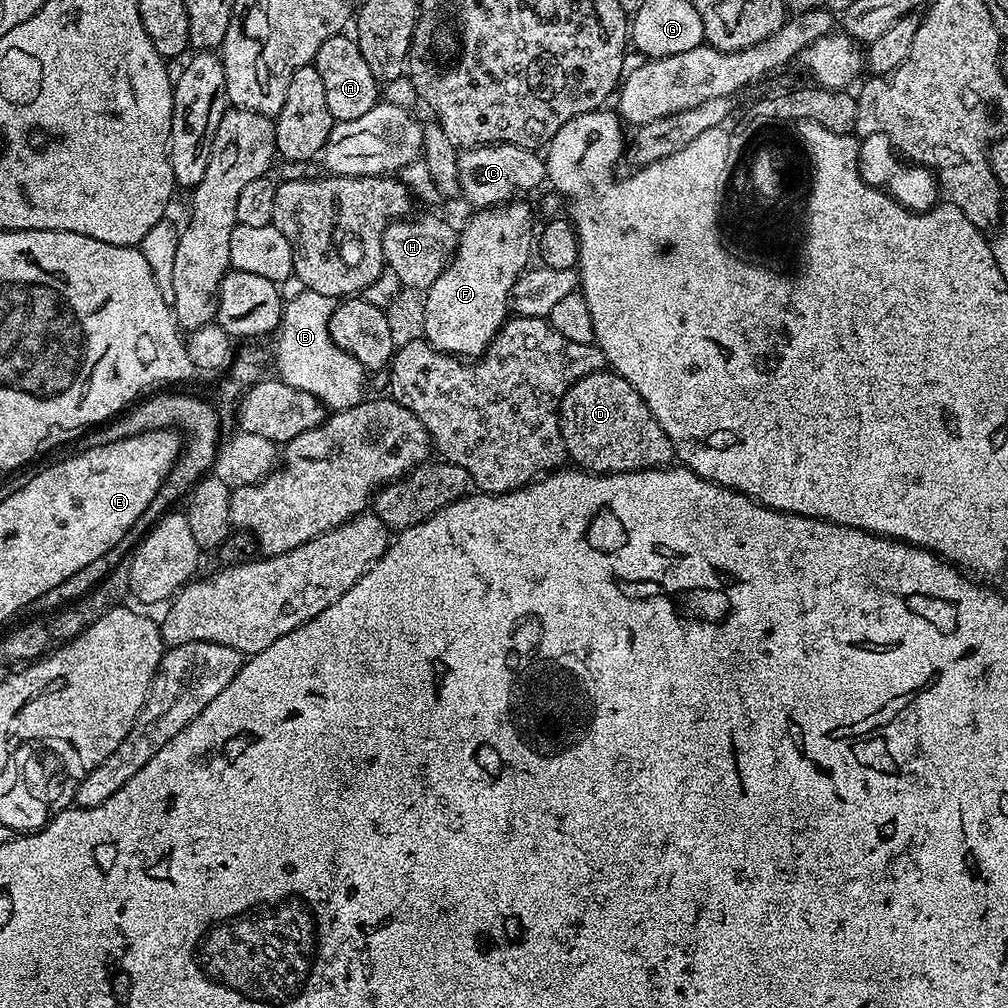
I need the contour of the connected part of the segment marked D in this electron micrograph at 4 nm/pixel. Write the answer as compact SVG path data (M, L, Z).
M611 370L586 374L566 390L560 403L560 440L567 459L593 474L667 468L674 460L670 438L650 414L650 406L626 378Z

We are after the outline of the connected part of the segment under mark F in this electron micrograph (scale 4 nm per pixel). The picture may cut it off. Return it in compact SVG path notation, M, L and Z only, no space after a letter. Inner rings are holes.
M507 202L496 207L473 211L473 216L459 229L455 256L438 275L437 280L426 289L424 302L423 339L439 352L461 358L479 358L490 346L500 327L510 316L512 287L529 267L528 255L534 252L534 228L532 232L532 208L528 204Z

